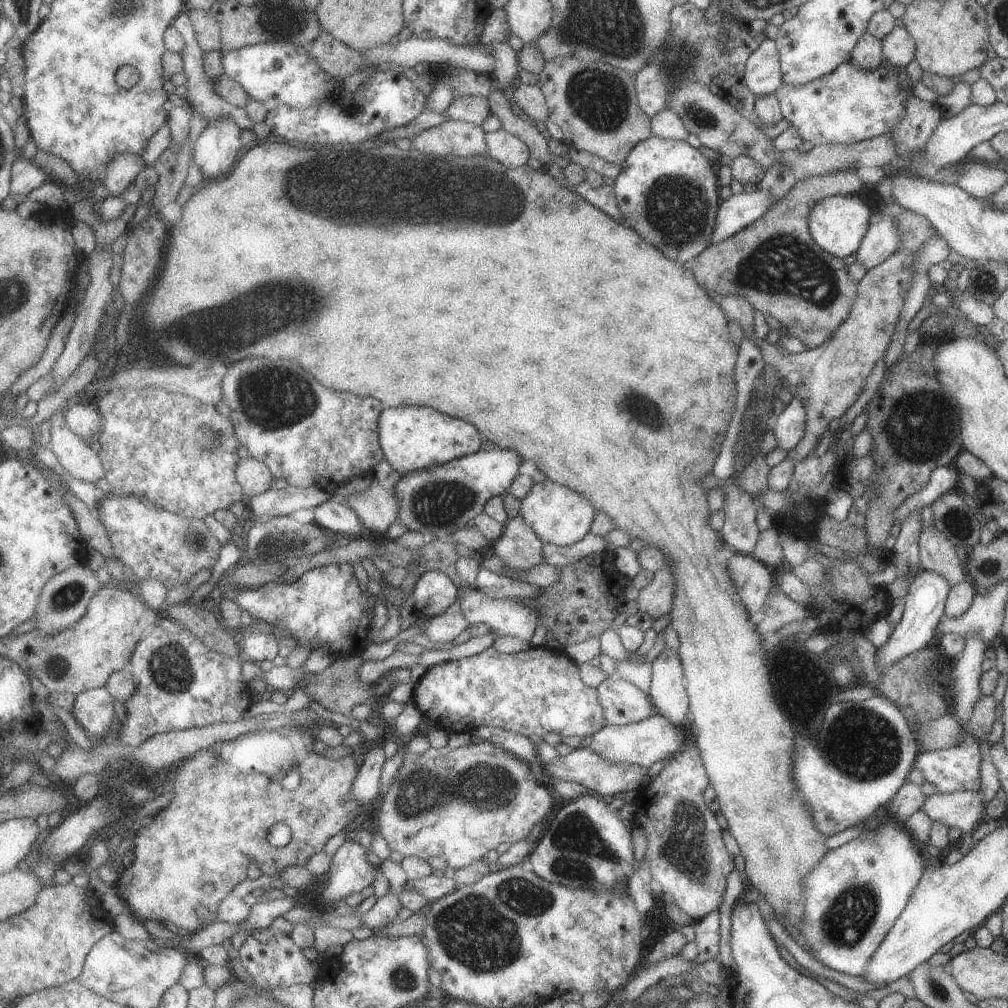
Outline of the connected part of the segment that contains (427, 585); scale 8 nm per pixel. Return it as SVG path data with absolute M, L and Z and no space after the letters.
M442 570L424 573L411 600L417 604L418 612L428 619L444 614L460 598L460 588L456 580Z

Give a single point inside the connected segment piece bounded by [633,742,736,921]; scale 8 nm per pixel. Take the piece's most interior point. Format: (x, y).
(690, 863)

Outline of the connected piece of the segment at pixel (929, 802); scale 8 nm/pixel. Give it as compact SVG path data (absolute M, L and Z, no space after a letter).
M937 792L926 798L920 810L926 812L932 822L942 822L946 828L958 826L965 835L973 833L983 821L984 802L979 792Z

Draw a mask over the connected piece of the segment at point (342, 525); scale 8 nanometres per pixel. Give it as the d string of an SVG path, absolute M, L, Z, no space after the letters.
M335 498L318 506L315 514L317 523L333 532L349 534L355 538L360 538L364 532L365 524L358 511Z

